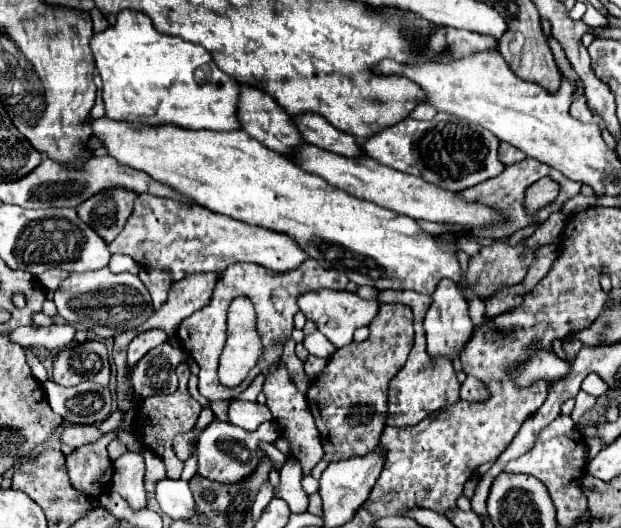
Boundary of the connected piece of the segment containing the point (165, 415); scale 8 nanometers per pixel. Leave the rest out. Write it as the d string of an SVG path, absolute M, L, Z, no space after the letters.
M180 363L176 367L176 375L178 375L178 389L172 395L156 395L156 397L148 397L140 403L136 419L134 419L134 429L142 435L146 447L150 447L166 465L166 477L170 479L180 479L182 473L182 461L176 457L174 449L172 449L172 439L176 433L184 433L190 431L196 425L196 419L200 415L200 403L194 401L188 393L188 379L190 379L190 367L188 363Z

